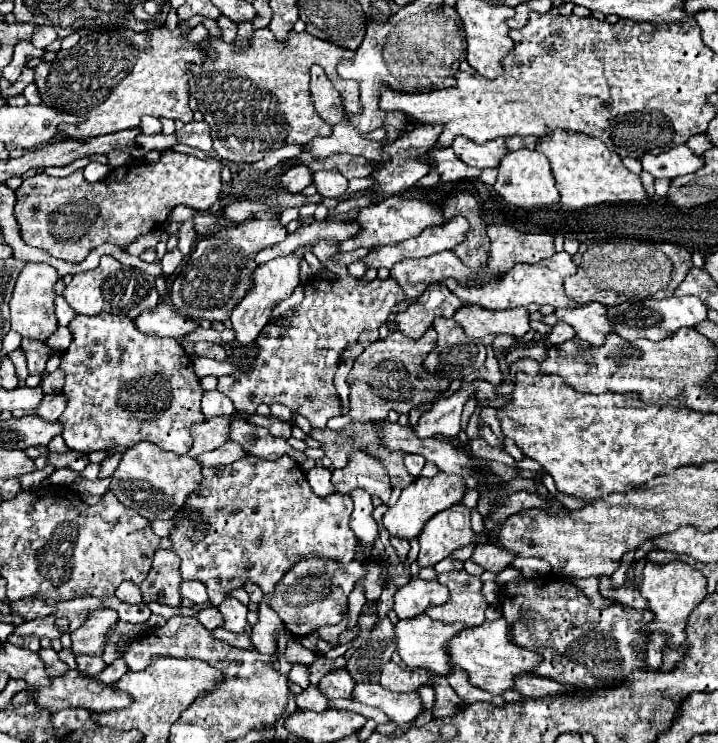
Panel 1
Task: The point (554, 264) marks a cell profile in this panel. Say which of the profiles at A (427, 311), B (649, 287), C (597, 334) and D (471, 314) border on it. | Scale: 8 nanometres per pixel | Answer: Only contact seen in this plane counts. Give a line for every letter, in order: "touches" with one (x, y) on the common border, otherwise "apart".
A: touches (453, 293)
B: touches (566, 278)
C: touches (566, 306)
D: touches (494, 310)

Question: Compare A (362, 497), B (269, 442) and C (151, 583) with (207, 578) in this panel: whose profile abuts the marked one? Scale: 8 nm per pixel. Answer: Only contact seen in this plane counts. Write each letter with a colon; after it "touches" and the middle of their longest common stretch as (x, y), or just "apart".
A: touches (349, 521)
B: touches (274, 459)
C: touches (179, 563)

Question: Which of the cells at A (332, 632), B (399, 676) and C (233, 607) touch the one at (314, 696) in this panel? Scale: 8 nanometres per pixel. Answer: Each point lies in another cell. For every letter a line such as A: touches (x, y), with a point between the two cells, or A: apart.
A: apart
B: apart
C: apart

